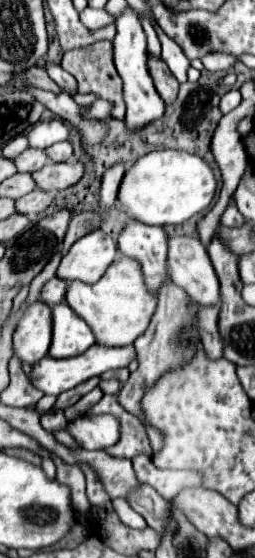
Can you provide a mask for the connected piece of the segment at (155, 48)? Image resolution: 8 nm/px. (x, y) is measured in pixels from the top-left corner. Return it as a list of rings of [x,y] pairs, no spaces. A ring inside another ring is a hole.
[[[143,20],[143,30],[145,30],[147,40],[149,40],[149,54],[151,54],[153,58],[159,58],[159,56],[161,56],[161,44],[159,44],[159,38],[157,38],[153,26],[151,26],[147,20]]]

